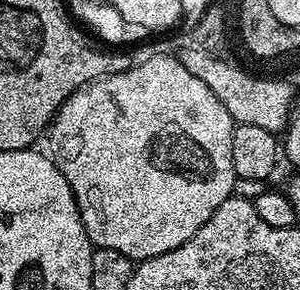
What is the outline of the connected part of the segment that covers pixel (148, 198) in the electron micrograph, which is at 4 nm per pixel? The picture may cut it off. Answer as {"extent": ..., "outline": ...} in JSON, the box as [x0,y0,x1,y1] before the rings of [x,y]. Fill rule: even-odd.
{"extent":[49,54,237,260],"outline":[[[155,54],[144,62],[136,61],[125,72],[107,74],[80,90],[73,91],[55,113],[49,127],[49,135],[51,134],[49,154],[55,167],[63,173],[65,180],[71,185],[83,227],[92,247],[113,248],[113,252],[121,252],[121,256],[132,260],[156,258],[165,252],[173,252],[173,248],[181,248],[181,244],[192,238],[207,223],[209,216],[213,216],[213,212],[221,208],[223,201],[232,197],[234,190],[231,189],[237,186],[233,172],[233,132],[236,125],[237,123],[229,116],[225,104],[221,104],[215,93],[203,81],[197,80],[197,76],[189,72],[189,68],[185,68],[182,60],[178,57],[170,58],[167,54]]]}

